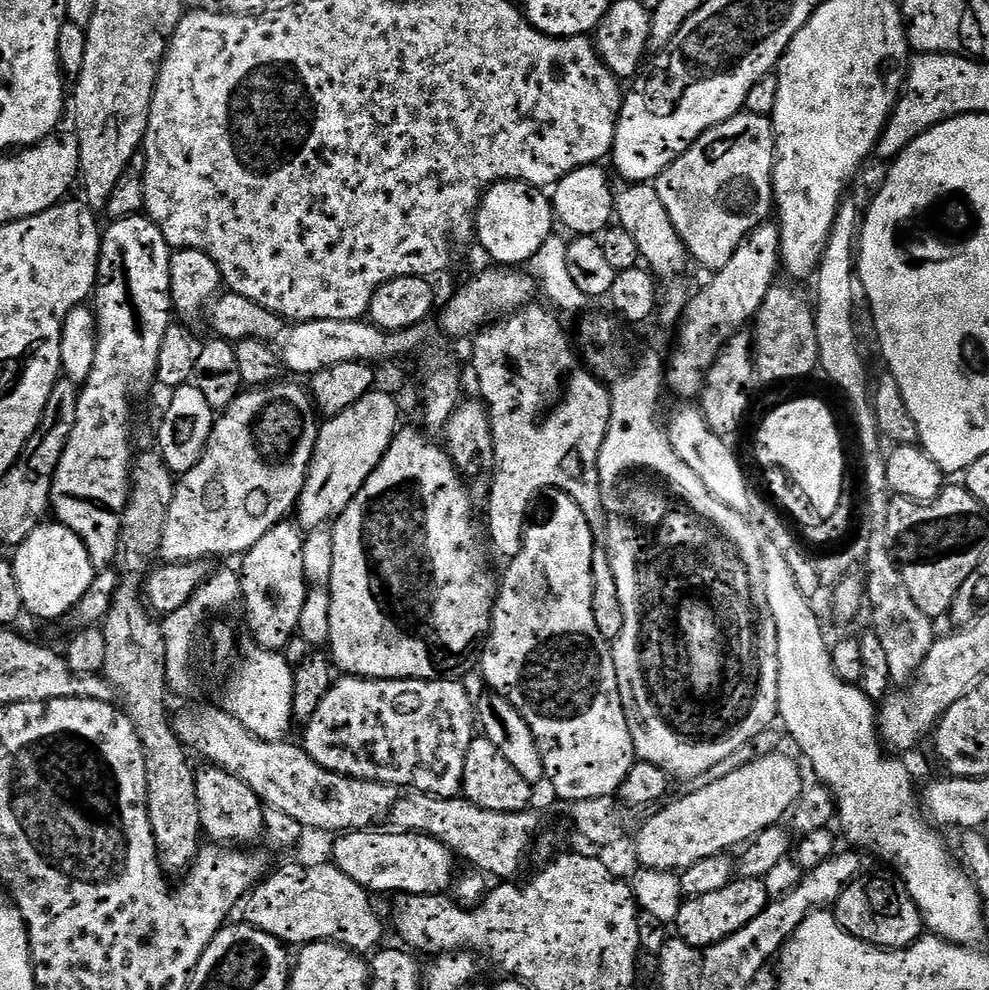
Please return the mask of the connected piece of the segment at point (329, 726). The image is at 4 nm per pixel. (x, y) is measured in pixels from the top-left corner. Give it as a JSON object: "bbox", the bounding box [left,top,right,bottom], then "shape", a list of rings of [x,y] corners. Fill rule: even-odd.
{"bbox":[302,675,474,800],"shape":[[[345,675],[340,679],[337,679],[333,683],[332,688],[326,694],[326,698],[322,698],[322,702],[318,702],[318,710],[314,710],[312,717],[303,725],[304,740],[302,739],[302,747],[307,756],[314,758],[314,762],[318,762],[318,766],[322,766],[326,770],[337,772],[343,776],[353,776],[359,780],[369,780],[370,782],[382,782],[383,784],[393,784],[394,786],[402,786],[403,788],[413,788],[419,792],[425,792],[438,798],[446,798],[447,800],[461,795],[464,787],[466,750],[470,750],[470,742],[474,738],[474,700],[471,695],[468,697],[468,692],[459,684],[459,679],[369,680],[363,676],[349,675]]]}

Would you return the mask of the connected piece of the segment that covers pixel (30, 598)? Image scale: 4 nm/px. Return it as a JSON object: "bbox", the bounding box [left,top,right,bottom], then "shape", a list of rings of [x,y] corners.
{"bbox":[11,522,97,620],"shape":[[[42,522],[15,549],[16,556],[11,557],[14,566],[14,578],[18,578],[18,590],[22,593],[25,613],[30,617],[37,616],[40,620],[56,620],[67,617],[73,606],[86,594],[90,582],[95,578],[97,569],[92,567],[90,554],[86,554],[86,546],[74,530],[59,522]]]}

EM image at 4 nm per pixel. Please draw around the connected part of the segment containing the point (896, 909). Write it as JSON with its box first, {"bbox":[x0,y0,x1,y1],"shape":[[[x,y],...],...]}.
{"bbox":[834,876,925,948],"shape":[[[868,876],[851,880],[834,905],[836,921],[854,938],[876,948],[909,948],[925,931],[924,919],[903,884]]]}

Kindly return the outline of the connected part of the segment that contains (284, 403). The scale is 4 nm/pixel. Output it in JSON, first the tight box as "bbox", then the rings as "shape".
{"bbox":[158,383,321,564],"shape":[[[284,383],[249,387],[219,413],[202,458],[179,477],[174,502],[170,502],[170,514],[166,518],[166,530],[162,530],[158,556],[163,563],[188,564],[212,556],[239,557],[248,552],[266,530],[281,523],[287,517],[284,515],[295,509],[318,442],[321,421],[309,389]]]}

